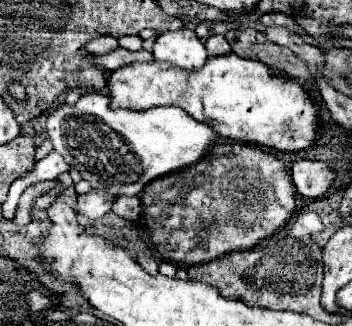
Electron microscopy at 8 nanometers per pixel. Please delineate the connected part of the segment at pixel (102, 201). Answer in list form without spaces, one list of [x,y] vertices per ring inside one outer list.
[[[92,189],[86,195],[76,195],[76,207],[74,209],[78,215],[82,215],[90,221],[96,221],[110,211],[112,201],[114,201],[114,197],[110,193],[100,191],[100,189]]]

